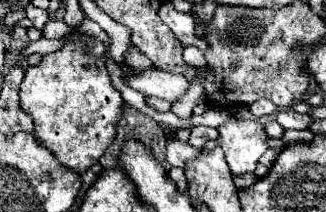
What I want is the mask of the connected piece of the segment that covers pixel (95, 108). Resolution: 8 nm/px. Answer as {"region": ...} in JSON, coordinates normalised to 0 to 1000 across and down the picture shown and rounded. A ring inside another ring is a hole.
{"region":[[[227,160],[227,179],[252,179],[258,208],[202,208],[190,236],[129,264],[129,292],[117,311],[80,321],[80,358],[61,396],[61,500],[104,557],[104,642],[117,651],[117,670],[141,689],[190,783],[202,783],[209,802],[239,802],[239,821],[252,821],[301,764],[301,745],[350,660],[380,472],[368,434],[337,396],[337,358],[319,311],[313,198],[252,160]]]}

